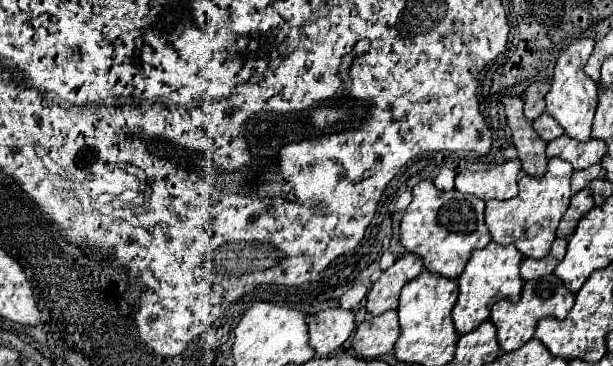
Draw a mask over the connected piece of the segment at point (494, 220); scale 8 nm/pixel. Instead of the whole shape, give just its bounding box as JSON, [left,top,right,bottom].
[486,160,574,258]

